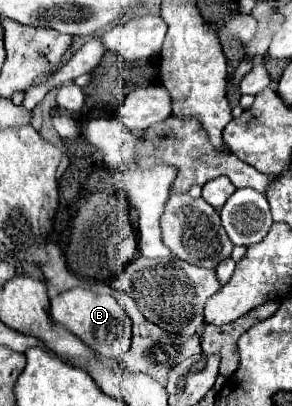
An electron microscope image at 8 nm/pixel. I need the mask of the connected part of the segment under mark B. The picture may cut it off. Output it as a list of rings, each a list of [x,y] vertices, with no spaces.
[[[72,288],[50,300],[50,314],[66,330],[78,336],[88,348],[106,358],[120,358],[130,350],[132,344],[132,324],[124,308],[110,294],[96,294],[86,288]]]

